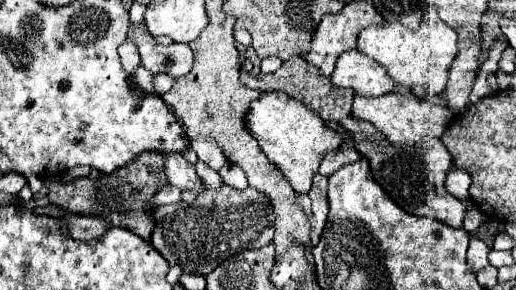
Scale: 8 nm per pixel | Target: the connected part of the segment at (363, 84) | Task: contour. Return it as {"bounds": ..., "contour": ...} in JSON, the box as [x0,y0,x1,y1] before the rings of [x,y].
{"bounds":[331,49,397,97],"contour":[[[357,49],[345,51],[337,59],[331,81],[337,87],[351,87],[357,95],[365,97],[385,95],[395,91],[397,87],[397,83],[391,81],[383,65],[379,65],[375,59],[367,57]]]}

